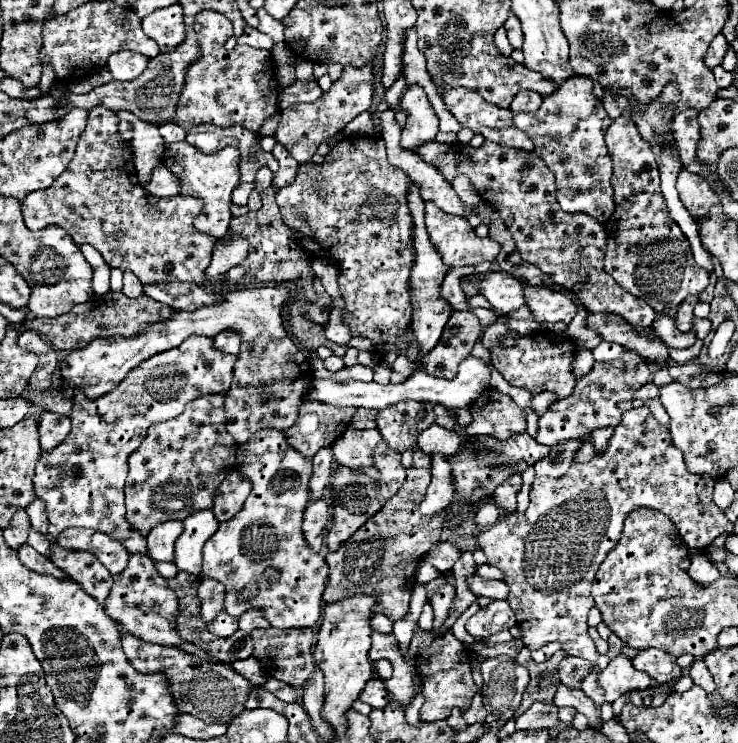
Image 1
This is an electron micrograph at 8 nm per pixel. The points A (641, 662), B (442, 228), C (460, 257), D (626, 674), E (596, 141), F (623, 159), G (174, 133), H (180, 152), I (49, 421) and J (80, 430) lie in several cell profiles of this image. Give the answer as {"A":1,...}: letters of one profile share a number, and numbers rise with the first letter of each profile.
{"A":1,"B":2,"C":2,"D":3,"E":4,"F":5,"G":6,"H":7,"I":8,"J":9}

